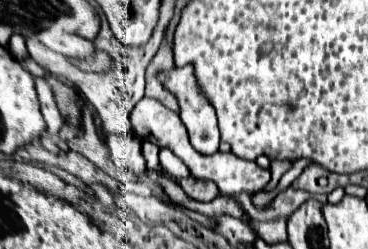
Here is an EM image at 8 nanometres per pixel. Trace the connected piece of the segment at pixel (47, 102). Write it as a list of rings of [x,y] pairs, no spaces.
[[[36,82],[36,92],[38,92],[38,100],[40,100],[40,108],[42,108],[44,122],[46,122],[46,132],[50,136],[56,136],[58,130],[62,128],[64,120],[62,120],[58,108],[56,108],[54,94],[52,94],[48,82]]]

